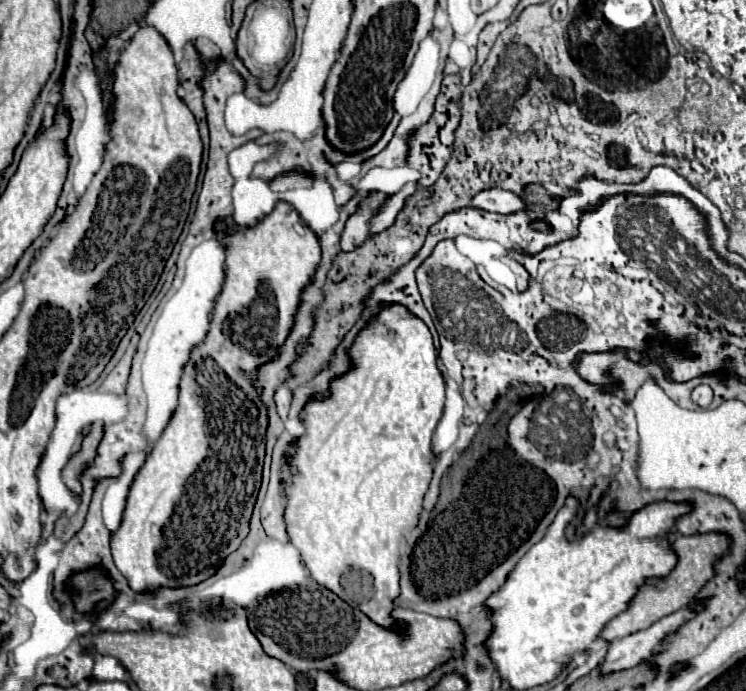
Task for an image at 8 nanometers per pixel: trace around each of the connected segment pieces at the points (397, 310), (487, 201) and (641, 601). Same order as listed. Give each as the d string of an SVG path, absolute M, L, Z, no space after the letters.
M386 306L382 310L382 314L368 324L356 338L354 346L350 348L350 358L354 362L352 370L344 376L332 382L332 398L328 400L312 400L306 404L304 412L304 426L306 426L306 436L302 436L296 442L296 450L292 454L292 464L296 466L296 476L292 478L292 484L282 486L282 494L286 498L286 530L290 536L290 542L298 548L302 562L306 564L306 568L310 570L312 578L332 590L334 594L338 594L344 602L348 602L352 608L358 608L360 612L364 612L374 624L390 628L390 630L400 630L400 622L392 618L392 610L396 608L396 598L398 598L398 556L400 556L400 544L404 538L404 532L408 528L414 528L420 520L422 514L422 500L426 494L426 488L430 484L432 478L432 464L434 464L434 454L432 454L432 436L434 430L438 426L438 420L442 416L444 410L444 398L446 398L446 384L442 378L442 372L438 368L438 350L432 342L432 334L428 330L428 326L418 320L416 316L412 316L404 306Z
M490 188L482 190L474 196L474 206L486 212L496 212L496 214L510 214L510 212L526 212L524 200L508 190L500 188Z
M668 534L670 546L674 548L674 554L678 556L678 564L676 568L664 576L664 578L650 578L646 580L646 584L642 584L642 588L638 588L634 600L630 600L626 612L620 612L618 616L614 616L606 628L600 632L600 638L604 638L606 642L612 642L616 638L624 638L628 634L634 634L638 630L648 628L650 624L654 624L656 620L680 610L682 606L686 606L698 592L700 588L714 576L714 562L726 554L730 540L724 534L698 534L698 536L682 536L682 534Z

